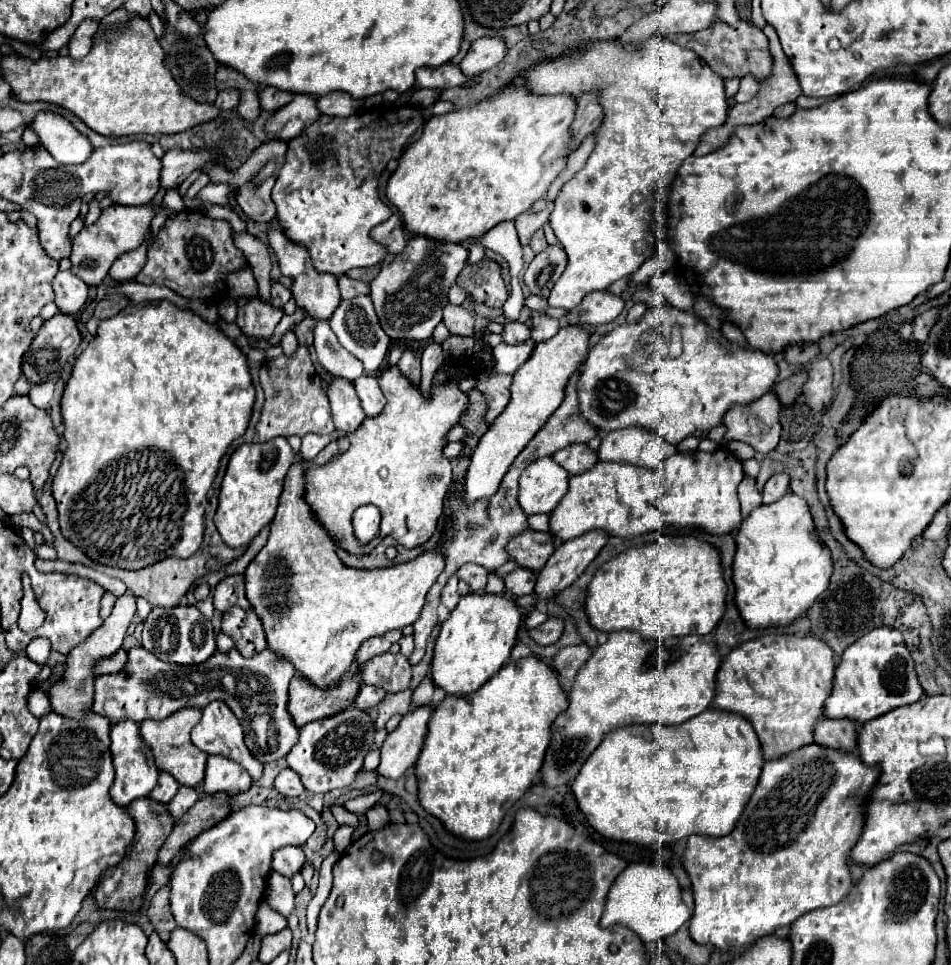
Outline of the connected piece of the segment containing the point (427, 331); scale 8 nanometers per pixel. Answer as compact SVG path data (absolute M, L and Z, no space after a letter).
M412 236L400 254L382 264L380 274L370 282L370 296L382 330L392 340L426 340L442 322L442 308L448 304L448 290L468 260L462 244L440 242L426 236Z

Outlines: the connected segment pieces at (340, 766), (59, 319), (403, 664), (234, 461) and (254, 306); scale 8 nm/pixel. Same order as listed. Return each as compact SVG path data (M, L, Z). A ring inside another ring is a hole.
M348 706L336 716L320 718L308 722L300 728L300 740L286 756L288 766L300 774L306 790L310 792L330 792L334 788L346 788L354 782L358 770L362 768L364 756L370 752L374 744L374 720L366 710L358 710L356 706Z
M56 314L46 320L30 346L30 352L24 356L24 376L32 384L56 380L60 376L58 370L62 370L68 358L74 356L80 340L74 316Z
M384 652L366 664L360 664L360 672L364 684L384 686L386 692L400 692L410 684L412 666L402 654Z
M276 436L268 442L250 442L236 448L236 452L230 456L226 476L222 480L214 518L216 528L228 546L248 546L272 522L278 508L280 490L284 486L284 476L290 464L296 460L300 460L300 454L292 452L284 436Z
M256 296L256 298L248 298L248 302L238 310L236 324L242 328L246 336L270 338L282 316L284 316L282 308L274 308L272 304Z

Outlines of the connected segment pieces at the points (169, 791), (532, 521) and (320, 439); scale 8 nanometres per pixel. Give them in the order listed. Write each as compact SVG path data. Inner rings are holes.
M160 772L158 784L156 784L156 788L150 792L150 798L156 800L156 802L160 800L160 802L168 804L168 802L176 796L178 788L180 788L180 784L176 782L176 778L172 778L172 774L168 774L168 772Z
M534 514L534 516L528 516L528 524L530 524L532 530L548 532L548 530L550 530L550 516L548 516L548 514Z
M308 434L302 438L300 454L305 461L312 461L317 454L324 449L328 442L336 440L334 434L330 436L316 436L316 434Z

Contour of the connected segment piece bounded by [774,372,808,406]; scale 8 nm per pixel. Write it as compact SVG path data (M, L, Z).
M800 372L800 374L794 374L794 376L782 380L782 382L778 382L778 384L774 386L774 392L776 392L776 396L780 398L780 402L782 402L784 406L790 406L790 404L802 394L802 386L804 386L806 378L808 378L808 376L806 376L804 372Z

